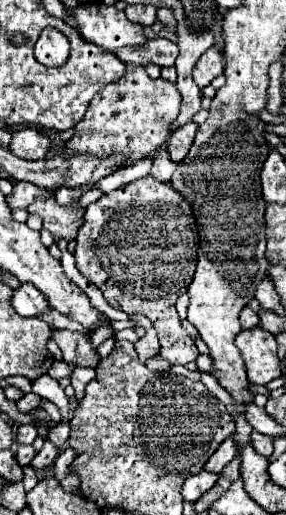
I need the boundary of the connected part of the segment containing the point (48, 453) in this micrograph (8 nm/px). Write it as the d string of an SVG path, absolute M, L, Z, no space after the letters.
M46 438L42 450L40 450L40 452L36 454L36 458L32 460L32 468L36 468L36 470L44 470L46 466L50 466L50 464L56 460L58 452L60 452L60 450Z

